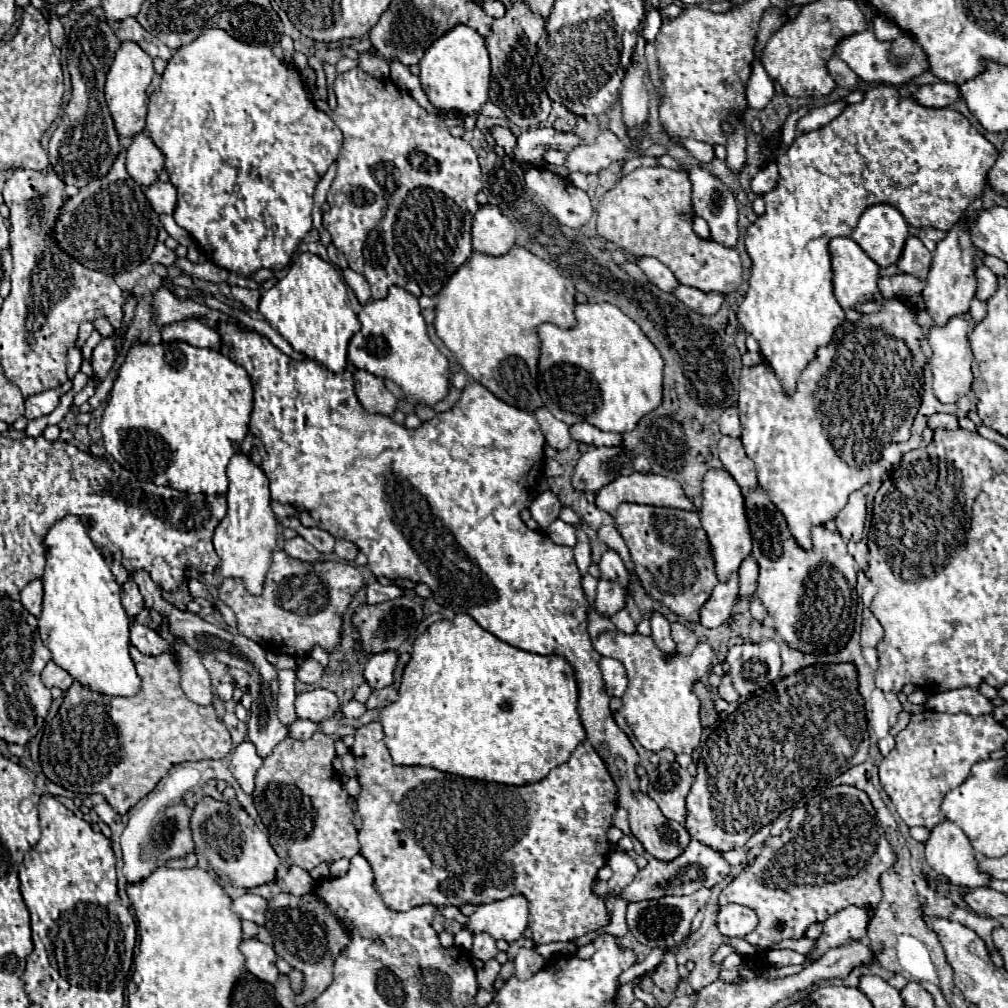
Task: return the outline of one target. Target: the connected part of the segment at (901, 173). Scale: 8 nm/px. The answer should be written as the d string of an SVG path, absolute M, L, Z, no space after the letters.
M879 84L875 88L869 88L863 96L863 102L859 104L849 104L845 106L845 110L835 118L831 120L827 126L819 128L819 130L813 130L813 132L807 132L807 134L801 134L795 138L795 142L789 146L789 150L779 156L775 162L779 166L779 180L777 180L777 186L763 194L765 198L765 214L757 218L755 224L749 226L749 230L745 232L745 248L751 256L751 276L749 276L749 290L737 310L737 320L739 324L743 326L743 330L747 334L751 334L759 346L761 346L761 354L767 358L769 366L775 370L775 374L781 378L783 386L785 386L785 392L787 394L793 394L795 390L795 382L799 378L799 374L805 370L805 366L813 360L813 354L817 350L817 346L825 346L829 344L829 338L833 336L835 328L839 324L845 322L845 314L843 314L843 308L839 306L839 302L835 300L833 296L833 272L831 272L831 262L829 262L829 250L827 250L827 244L831 238L835 236L841 236L841 234L851 234L853 228L857 226L857 220L859 216L865 212L865 208L873 206L873 204L879 204L879 202L885 202L885 204L891 204L895 206L907 220L907 224L911 226L917 226L917 228L927 228L927 226L935 226L937 230L951 230L963 216L963 212L967 210L967 206L981 196L983 188L985 188L985 178L989 174L989 170L993 168L993 164L997 162L999 158L999 152L995 150L995 146L985 140L971 124L969 120L957 112L957 110L951 110L951 108L927 108L927 106L921 106L915 98L901 98L901 94L897 92L895 86L887 86L887 84Z

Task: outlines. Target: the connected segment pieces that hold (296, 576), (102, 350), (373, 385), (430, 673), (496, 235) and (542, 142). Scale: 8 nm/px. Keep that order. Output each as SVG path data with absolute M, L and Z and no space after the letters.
M277 550L273 552L265 588L259 596L249 594L239 578L225 578L219 586L219 598L235 612L239 634L255 640L265 650L305 656L315 644L331 652L339 642L341 618L351 600L351 596L347 598L345 582L345 564L301 562Z
M117 334L109 338L101 338L101 342L95 346L93 356L91 356L91 366L93 366L93 380L101 384L101 380L109 374L113 362L117 358Z
M365 370L355 372L355 392L359 402L371 414L391 416L397 406L397 398L387 390L383 378L377 378Z
M459 614L455 620L439 620L427 628L425 634L421 634L415 644L413 644L413 656L409 664L403 670L403 682L399 688L399 700L385 706L381 710L381 726L385 732L385 742L391 752L391 758L395 764L401 766L431 766L441 772L449 772L455 776L463 778L475 778L475 780L487 780L487 782L499 782L499 784L513 784L513 786L523 786L523 784L533 784L543 780L549 770L555 766L563 764L569 760L571 752L579 742L585 740L585 728L581 724L581 718L577 714L577 700L579 700L579 690L577 690L577 680L571 664L561 658L561 656L541 656L541 654L531 654L525 650L519 650L515 646L509 646L507 642L495 638L491 632L483 630L469 614Z
M493 204L479 206L473 218L473 250L501 256L515 244L513 222Z
M533 128L517 138L517 158L537 168L545 166L545 152L551 148L565 148L567 136L553 128Z

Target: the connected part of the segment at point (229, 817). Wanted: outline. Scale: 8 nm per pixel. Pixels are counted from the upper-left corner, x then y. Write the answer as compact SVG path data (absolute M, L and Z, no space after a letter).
M203 798L193 808L191 818L195 848L207 858L215 874L237 888L257 888L275 880L281 866L279 856L271 848L267 836L257 828L253 818L241 808L213 798Z

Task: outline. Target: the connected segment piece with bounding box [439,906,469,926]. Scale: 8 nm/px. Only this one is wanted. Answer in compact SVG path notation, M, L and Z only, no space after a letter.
M445 906L445 908L439 908L441 910L441 914L445 914L447 918L453 918L453 920L457 920L459 924L463 924L463 926L467 926L467 922L469 922L469 918L457 908L457 906Z

